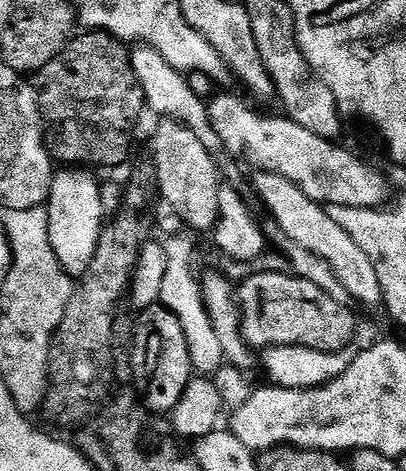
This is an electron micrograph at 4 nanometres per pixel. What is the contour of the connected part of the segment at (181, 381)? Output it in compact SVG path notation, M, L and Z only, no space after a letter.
M160 303L140 310L135 322L133 369L135 382L145 381L140 393L143 404L154 415L172 414L189 381L195 376L187 339L176 315Z

